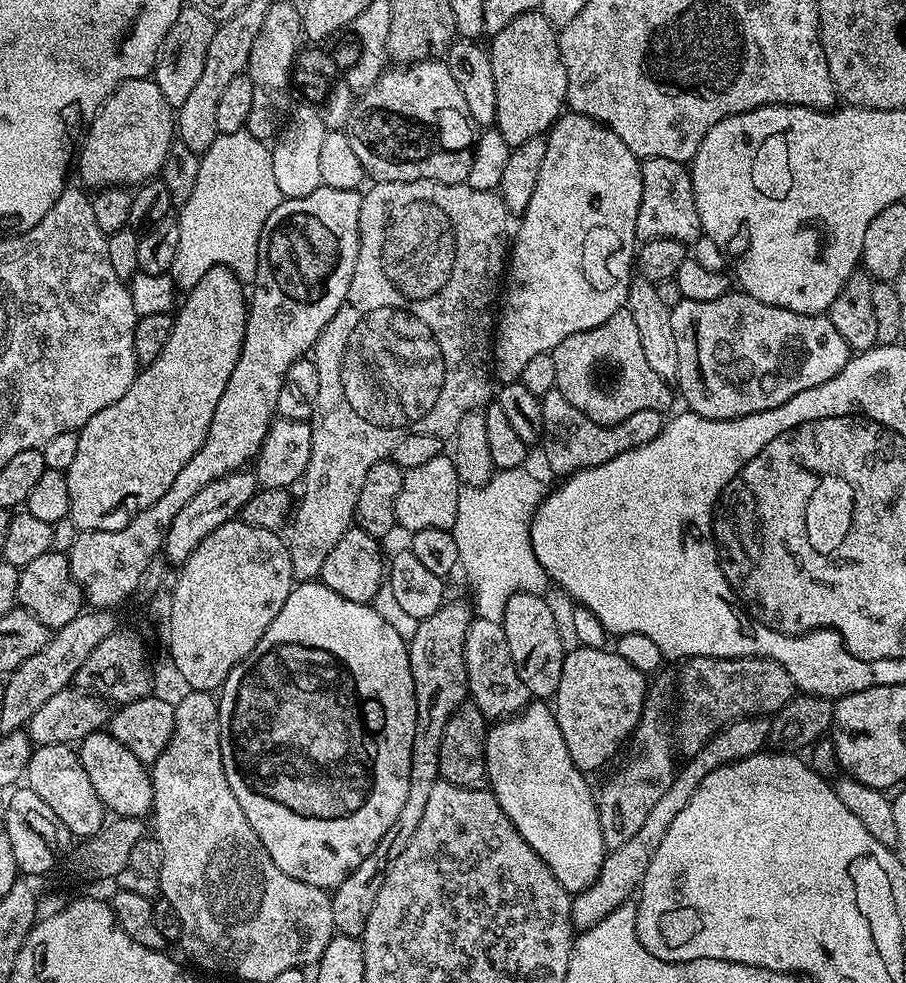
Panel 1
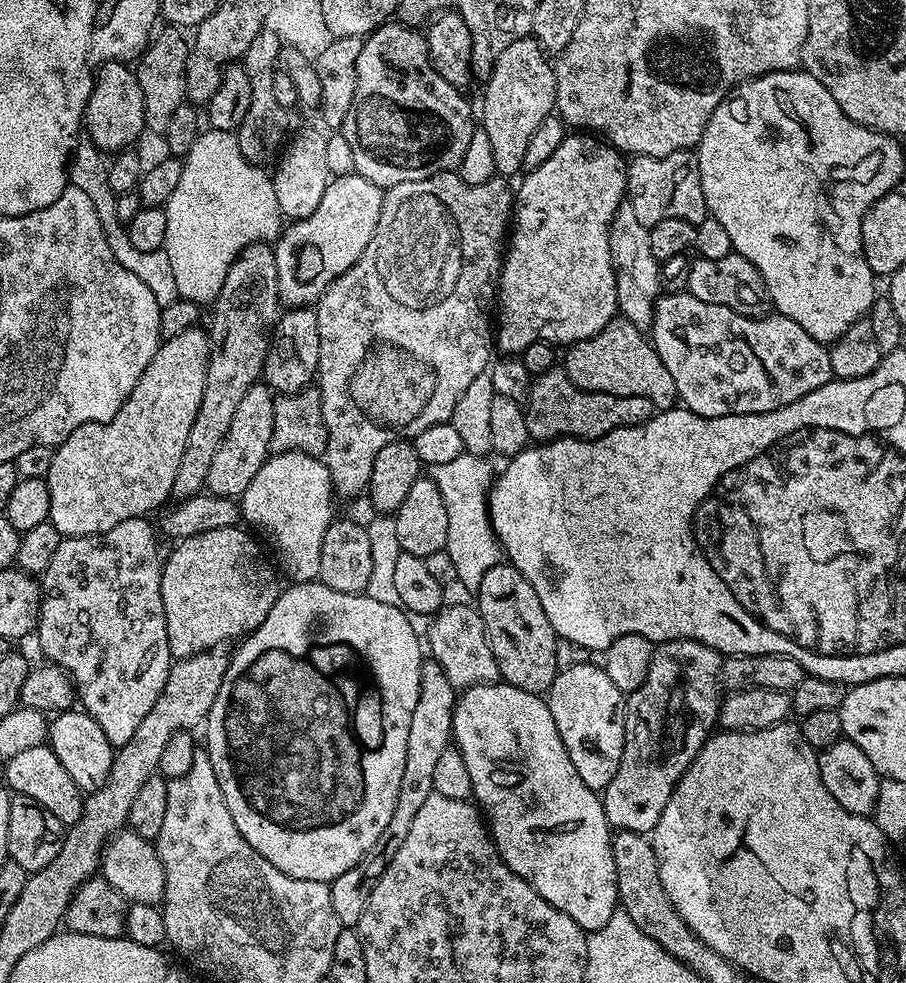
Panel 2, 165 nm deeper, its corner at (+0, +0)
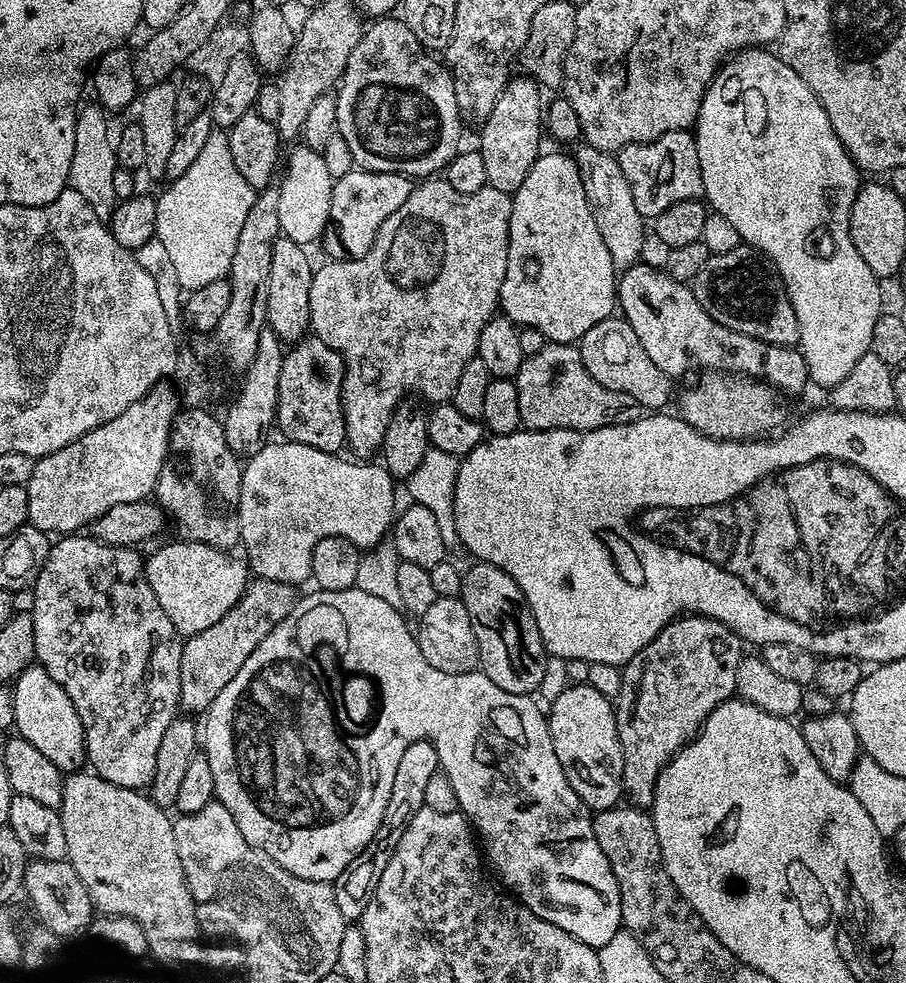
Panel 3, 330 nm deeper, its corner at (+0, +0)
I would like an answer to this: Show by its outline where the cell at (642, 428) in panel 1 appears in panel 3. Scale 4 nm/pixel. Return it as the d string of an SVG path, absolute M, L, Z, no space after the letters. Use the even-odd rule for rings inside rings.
M548 346L538 358L525 360L518 387L522 398L522 422L529 432L585 432L602 426L622 426L646 415L642 402L634 398L634 394L606 390L606 386L586 375L580 365L580 353L572 346Z

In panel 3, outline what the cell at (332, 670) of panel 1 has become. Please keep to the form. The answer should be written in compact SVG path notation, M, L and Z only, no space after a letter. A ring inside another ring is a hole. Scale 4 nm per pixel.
M361 588L350 590L338 590L337 592L321 592L312 590L309 596L301 595L290 614L258 642L258 650L242 662L242 670L226 682L222 694L214 698L214 702L208 707L202 716L202 752L210 762L210 771L214 774L215 799L238 822L238 830L242 830L242 838L250 846L254 846L260 852L265 852L282 870L294 874L303 880L314 882L334 882L362 850L374 838L378 826L382 822L382 814L386 814L386 802L390 802L390 786L394 782L394 773L398 770L398 761L406 746L410 746L419 740L429 740L438 750L440 768L450 778L450 786L454 786L454 794L460 803L459 811L468 818L468 823L481 837L482 848L486 853L486 860L496 867L500 875L499 883L511 895L515 896L521 904L524 904L538 918L546 918L546 922L554 922L554 926L566 930L566 934L574 934L578 942L586 942L586 946L600 949L614 938L616 932L621 931L620 923L620 891L618 882L614 878L614 870L602 854L602 846L589 837L592 835L593 813L574 794L574 786L566 778L562 770L562 762L558 762L558 754L554 754L554 746L550 738L547 715L540 712L541 705L532 696L519 696L502 690L502 686L494 686L490 678L477 670L474 672L447 672L438 670L422 658L422 650L418 646L413 629L408 629L405 613L397 605L390 602L382 602L382 598L374 598L374 594L366 594Z

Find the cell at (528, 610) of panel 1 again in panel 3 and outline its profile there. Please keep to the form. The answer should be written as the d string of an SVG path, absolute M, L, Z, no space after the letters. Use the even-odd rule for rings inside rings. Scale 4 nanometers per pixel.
M487 562L473 563L473 568L469 572L465 571L462 575L462 590L459 597L466 606L466 614L470 614L470 626L474 630L474 638L478 642L480 651L479 671L484 673L494 686L502 686L510 694L519 696L532 696L537 691L542 682L542 673L546 670L548 661L548 651L544 648L542 634L538 634L538 622L534 622L534 614L522 594L518 590L518 582L506 574L498 566Z

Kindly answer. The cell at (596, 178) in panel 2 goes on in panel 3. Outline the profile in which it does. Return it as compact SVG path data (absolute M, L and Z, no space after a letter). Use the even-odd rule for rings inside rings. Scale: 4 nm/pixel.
M552 150L556 152L541 151L540 156L530 166L526 173L526 178L512 192L512 225L508 235L508 265L504 271L504 281L500 291L500 311L499 319L507 327L511 328L517 334L534 332L552 346L576 346L594 326L606 322L617 311L616 300L618 304L618 288L616 284L618 277L614 274L614 266L610 266L610 253L606 250L606 242L602 242L602 233L598 231L598 222L594 222L594 210L590 206L590 194L588 193L589 175L583 164L572 154L570 150Z

